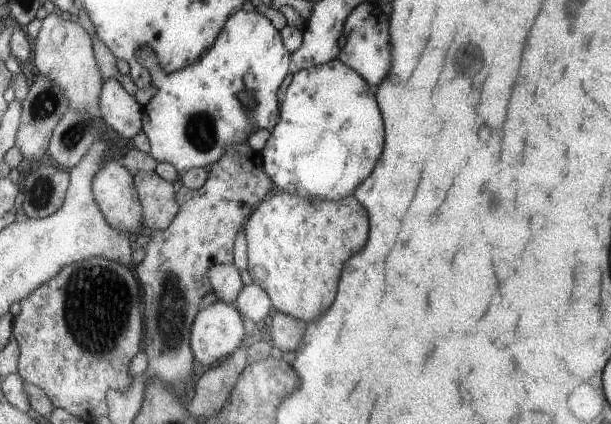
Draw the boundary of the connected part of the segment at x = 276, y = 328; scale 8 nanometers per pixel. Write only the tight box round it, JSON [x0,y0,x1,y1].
[269,312,305,352]

